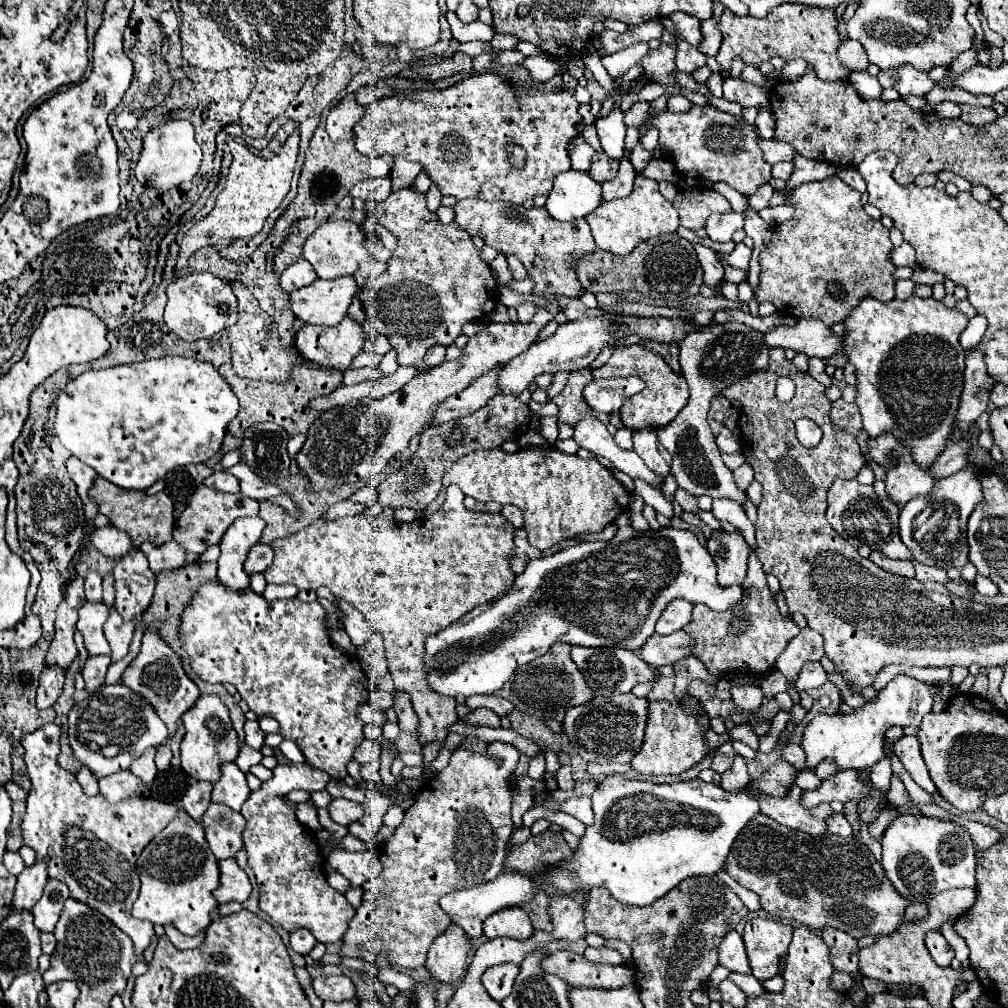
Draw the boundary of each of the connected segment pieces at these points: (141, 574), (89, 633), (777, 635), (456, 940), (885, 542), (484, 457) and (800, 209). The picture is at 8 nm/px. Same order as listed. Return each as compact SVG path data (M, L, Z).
M139 549L129 551L117 561L113 575L117 613L125 621L139 619L149 607L155 589L155 573L149 569L145 555L141 555Z
M103 601L99 603L83 603L79 609L79 621L77 631L83 635L85 649L89 655L109 655L109 643L103 633L103 625L111 613L111 607L107 607Z
M755 553L749 555L749 563L751 573L747 573L743 583L743 601L729 607L727 611L713 611L705 605L695 605L693 617L685 627L685 633L695 641L693 657L697 657L715 677L725 677L733 671L741 671L753 677L767 677L775 665L775 659L801 631L791 615L779 613Z
M451 925L441 937L433 941L425 967L439 983L455 983L465 973L471 947L473 939L469 939L461 927Z
M837 479L827 493L827 521L831 527L853 547L869 545L875 551L885 553L891 559L913 559L905 543L901 543L899 531L899 507L889 499L879 499L873 485L861 485L855 479Z
M525 447L515 453L477 449L461 457L443 477L443 489L457 485L477 501L497 501L523 511L523 527L529 545L545 551L579 533L601 533L623 511L629 511L631 493L597 459L567 455L555 447Z
M833 175L817 183L803 183L791 193L785 193L785 205L791 205L795 209L793 217L773 227L769 245L759 253L761 285L755 295L759 303L769 301L783 315L791 313L797 319L815 317L831 327L833 323L841 323L859 303L859 299L867 295L881 301L891 301L895 297L893 271L897 267L891 261L893 245L889 241L889 229L865 213L859 191L851 189L843 179L837 179Z

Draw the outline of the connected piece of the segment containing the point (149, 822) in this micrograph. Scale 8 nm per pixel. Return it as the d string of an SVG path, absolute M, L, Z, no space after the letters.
M45 725L23 737L25 763L31 777L27 813L21 825L23 845L35 849L39 859L47 855L49 875L69 885L73 899L101 911L123 933L127 933L141 957L143 949L151 943L153 923L133 919L131 915L133 903L139 895L137 859L147 843L177 815L177 807L143 797L115 805L107 803L101 795L87 797L81 791L77 777L57 765L59 735L61 729L57 725Z

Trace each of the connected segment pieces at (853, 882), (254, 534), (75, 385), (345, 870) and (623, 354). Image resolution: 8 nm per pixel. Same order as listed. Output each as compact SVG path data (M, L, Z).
M757 815L737 835L725 861L725 873L729 873L745 889L757 893L761 897L761 907L769 915L799 921L809 929L831 925L853 935L855 939L865 935L883 937L895 933L903 923L905 909L909 905L909 901L905 901L905 897L901 897L885 877L881 863L857 837L837 837L831 833L825 833L821 837L807 837L801 831L793 831L775 823L767 815Z
M241 517L231 523L231 527L225 531L219 543L221 547L221 557L217 561L219 581L233 589L249 587L249 575L245 575L243 565L249 555L249 549L259 543L263 529L265 521L261 517Z
M159 357L101 371L85 371L69 381L57 401L55 433L61 445L73 457L93 467L99 477L123 489L145 491L177 467L211 459L219 451L227 425L237 411L239 401L235 393L211 363L185 357Z
M333 851L327 857L327 863L335 871L345 875L353 887L363 887L363 883L367 879L373 879L375 875L379 875L381 867L383 867L377 851L359 851L359 853Z
M631 345L631 347L623 347L623 349L615 349L611 359L593 371L593 377L601 375L601 377L629 377L629 375L637 375L645 381L645 391L641 391L639 395L633 395L627 403L623 403L621 407L621 421L627 429L637 431L637 429L657 429L657 427L665 427L667 423L671 423L677 413L687 405L689 401L689 393L687 393L687 383L685 377L681 373L675 373L661 355L647 351L641 345Z

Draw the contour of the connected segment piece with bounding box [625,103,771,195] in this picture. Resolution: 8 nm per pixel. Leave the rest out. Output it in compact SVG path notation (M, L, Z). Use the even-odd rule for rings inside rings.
M635 103L625 113L625 127L657 129L659 131L659 143L665 147L673 167L683 177L699 177L699 179L707 179L707 181L725 181L727 185L731 185L741 195L755 193L755 189L759 185L763 185L763 183L767 183L771 179L771 165L765 163L763 157L761 157L755 127L747 125L741 117L733 117L729 113L723 113L723 111L715 109L715 107L711 107L711 105L707 105L707 107L695 105L685 113L673 113L673 111L665 109L665 111L659 111L659 113L651 115L651 103Z

